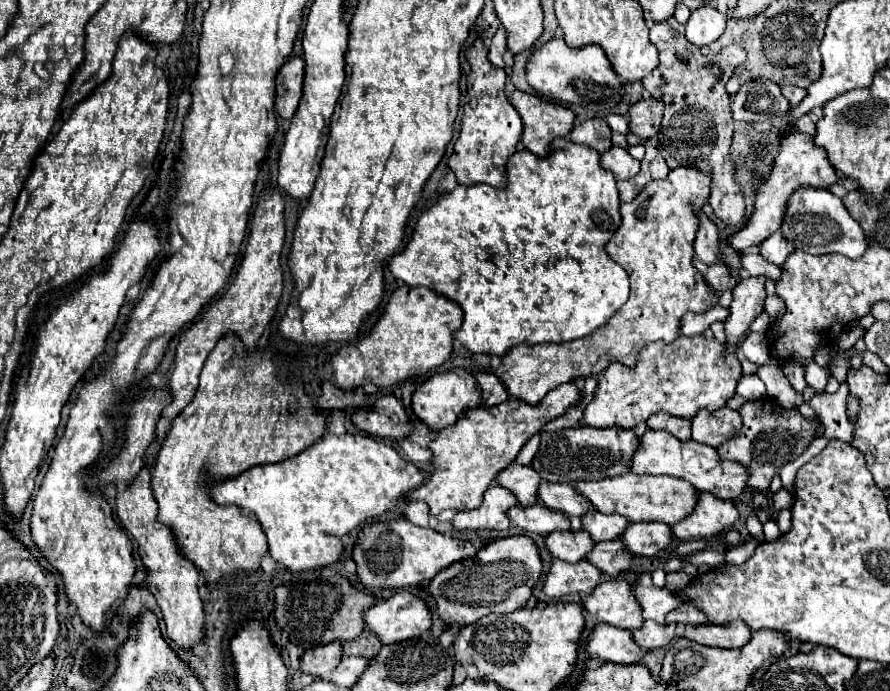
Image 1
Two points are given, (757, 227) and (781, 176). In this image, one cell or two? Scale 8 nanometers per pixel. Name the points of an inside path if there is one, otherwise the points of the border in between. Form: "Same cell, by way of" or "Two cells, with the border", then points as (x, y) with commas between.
Same cell, by way of (773, 203)

